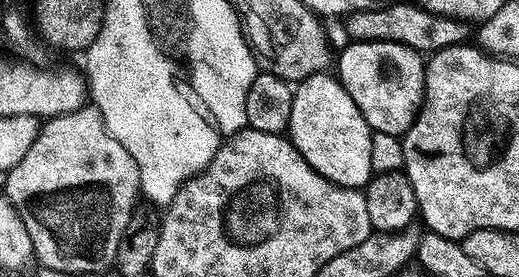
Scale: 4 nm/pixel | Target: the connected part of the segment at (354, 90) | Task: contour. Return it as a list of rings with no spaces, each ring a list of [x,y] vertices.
[[[362,41],[349,43],[349,48],[338,52],[340,84],[354,98],[354,106],[362,110],[362,118],[373,132],[403,137],[416,120],[420,105],[424,102],[425,57],[394,41]]]

